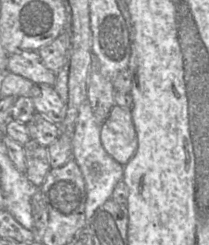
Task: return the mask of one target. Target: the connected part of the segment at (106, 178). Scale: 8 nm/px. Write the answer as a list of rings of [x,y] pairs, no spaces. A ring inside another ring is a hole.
[[[88,102],[80,105],[75,120],[72,137],[72,156],[78,164],[85,182],[86,204],[85,217],[88,220],[95,211],[105,202],[112,200],[111,196],[116,184],[122,181],[123,168],[104,149],[100,139],[101,126],[96,122],[92,109]]]

